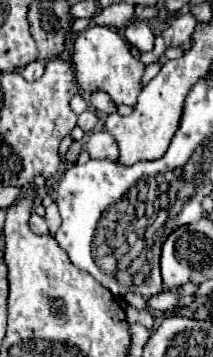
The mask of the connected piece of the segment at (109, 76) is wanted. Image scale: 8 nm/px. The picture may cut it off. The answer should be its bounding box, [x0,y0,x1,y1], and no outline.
[73,24,145,106]

